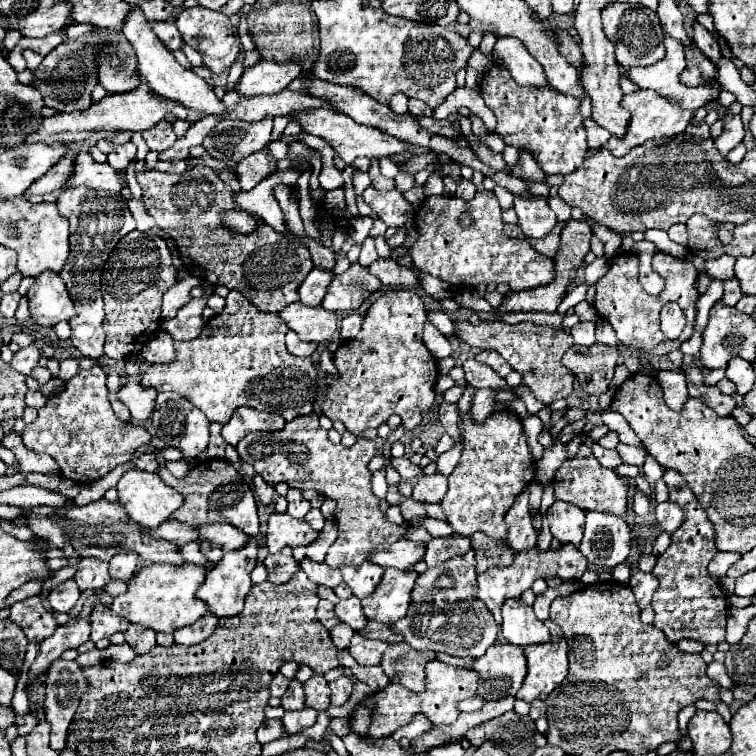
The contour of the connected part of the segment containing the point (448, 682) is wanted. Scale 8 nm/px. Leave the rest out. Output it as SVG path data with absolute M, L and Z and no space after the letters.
M435 659L435 661L427 663L427 667L425 667L425 683L427 685L425 685L423 693L413 693L399 683L389 683L385 689L377 691L375 695L371 695L365 703L361 703L357 707L357 711L349 723L351 731L357 735L363 735L363 737L369 737L369 739L385 739L399 727L411 723L415 713L425 713L425 717L435 725L453 723L459 715L457 703L475 695L475 691L479 687L479 675L475 671L469 671L463 667L451 667L451 665L445 665Z

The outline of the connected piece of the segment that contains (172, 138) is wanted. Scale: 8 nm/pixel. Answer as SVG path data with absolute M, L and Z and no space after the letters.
M159 121L155 127L141 131L141 137L145 139L147 147L153 151L165 151L177 141L177 135L173 133L173 127L169 121Z

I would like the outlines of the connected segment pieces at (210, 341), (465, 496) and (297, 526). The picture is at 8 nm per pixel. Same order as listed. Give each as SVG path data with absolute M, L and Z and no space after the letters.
M231 291L227 297L225 309L219 315L213 315L205 323L199 339L175 343L175 351L177 351L175 361L149 365L149 369L141 377L141 385L147 389L153 387L155 391L179 393L183 399L199 407L209 421L217 421L221 425L225 425L235 413L235 409L239 407L275 411L283 415L285 421L291 421L299 415L313 411L313 401L319 391L319 379L317 379L317 367L309 357L301 359L301 357L289 355L285 347L287 331L289 327L281 321L277 313L263 313L243 295L239 295L239 291Z
M509 409L501 413L493 413L487 417L485 423L475 423L471 421L469 415L463 419L463 429L465 429L465 449L461 453L461 459L457 467L453 469L449 477L449 491L445 499L441 501L441 507L447 515L447 521L451 523L453 531L463 537L471 537L473 533L481 531L493 539L507 539L507 523L505 523L505 513L513 505L515 497L533 481L535 477L535 461L529 453L527 447L527 435L523 433L523 423L513 415Z
M273 513L267 525L265 547L269 553L277 553L283 547L307 547L315 543L317 535L319 533L315 533L307 521L291 519L287 513Z

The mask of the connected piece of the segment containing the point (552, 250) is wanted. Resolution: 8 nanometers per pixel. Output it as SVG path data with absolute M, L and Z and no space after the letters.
M557 223L555 229L553 229L547 237L543 237L543 239L527 239L527 241L531 243L531 247L533 247L535 251L539 251L541 255L553 259L555 253L557 253L557 249L559 249L559 233L561 233L563 225L565 225L565 223Z

